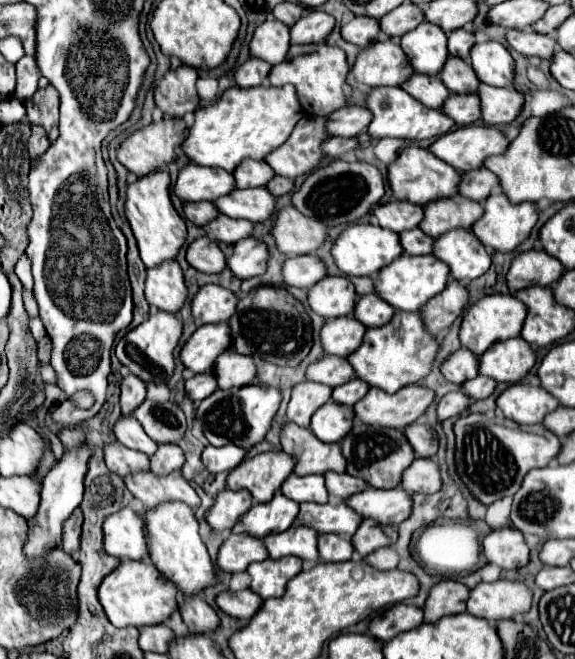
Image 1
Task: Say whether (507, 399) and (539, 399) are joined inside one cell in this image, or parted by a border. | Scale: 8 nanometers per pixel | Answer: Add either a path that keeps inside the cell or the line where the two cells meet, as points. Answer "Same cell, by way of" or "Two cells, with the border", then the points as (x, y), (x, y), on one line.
Same cell, by way of (523, 396)

